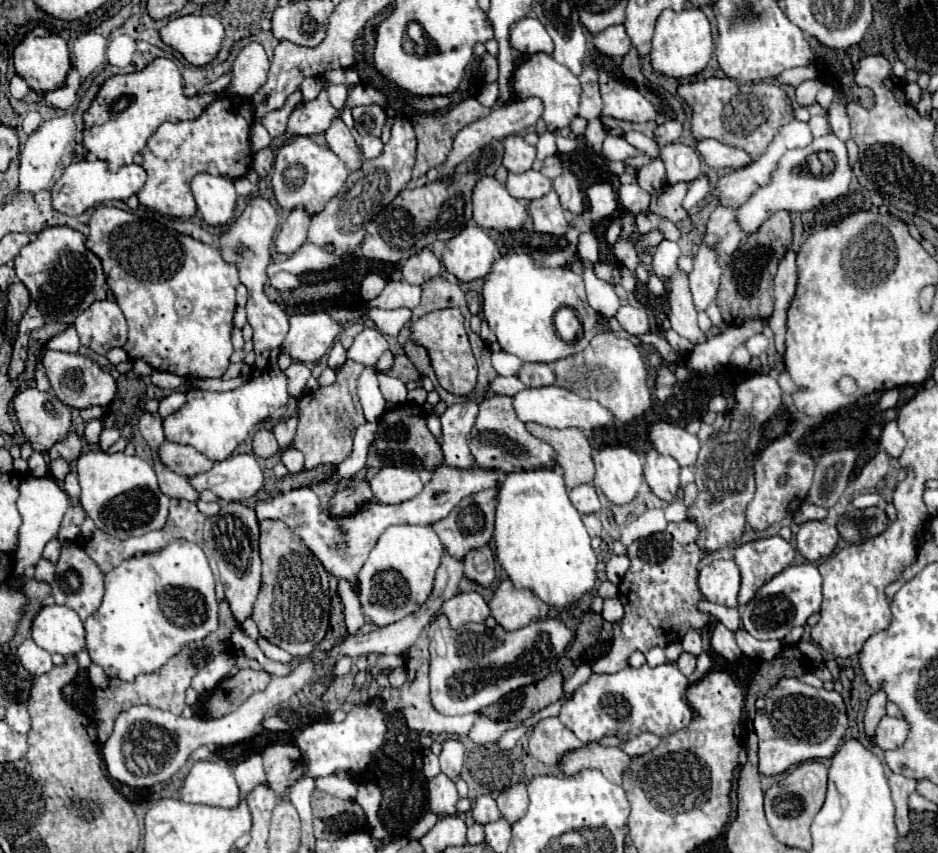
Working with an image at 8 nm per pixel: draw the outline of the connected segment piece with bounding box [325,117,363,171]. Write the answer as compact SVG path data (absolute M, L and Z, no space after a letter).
M341 117L333 119L333 123L325 131L325 141L327 141L327 147L347 165L347 169L355 171L355 169L361 167L363 155L359 151L359 145L355 143L351 131L341 121Z

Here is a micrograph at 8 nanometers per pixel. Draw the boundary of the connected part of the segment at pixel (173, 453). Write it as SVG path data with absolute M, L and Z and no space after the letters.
M163 441L159 447L159 457L165 463L167 469L171 469L177 475L183 477L195 477L211 467L213 461L209 461L205 455L195 451L189 445L177 445Z

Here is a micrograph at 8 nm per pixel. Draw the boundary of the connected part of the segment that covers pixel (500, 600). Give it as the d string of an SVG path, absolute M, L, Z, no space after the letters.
M509 579L501 581L489 601L491 615L495 621L507 629L515 631L525 627L531 619L547 617L549 605L533 595L529 589L515 589Z

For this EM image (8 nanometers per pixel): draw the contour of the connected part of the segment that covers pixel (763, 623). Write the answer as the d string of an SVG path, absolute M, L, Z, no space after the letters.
M803 563L803 565L789 565L781 573L777 573L771 581L767 581L755 597L745 605L741 621L743 627L755 639L783 639L793 627L805 625L805 621L817 613L821 607L821 575L817 565Z

